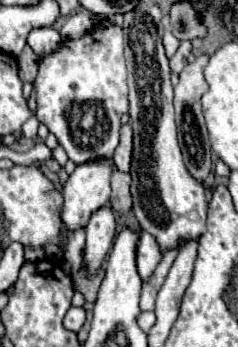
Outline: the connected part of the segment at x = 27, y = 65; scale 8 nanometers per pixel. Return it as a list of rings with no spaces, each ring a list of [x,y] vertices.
[[[25,47],[23,53],[19,55],[19,79],[23,83],[33,83],[35,81],[35,75],[37,75],[37,55]]]

